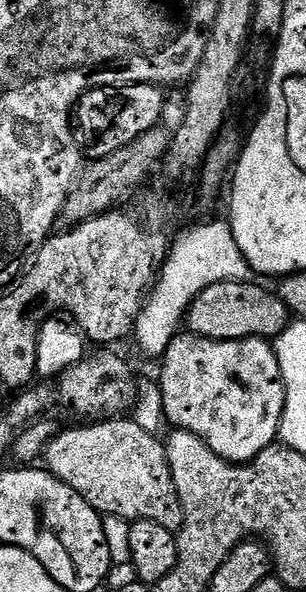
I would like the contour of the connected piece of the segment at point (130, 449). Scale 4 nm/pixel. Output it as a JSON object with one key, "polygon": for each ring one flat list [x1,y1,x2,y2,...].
{"polygon":[[108,417,93,422,93,427,61,430,46,448,47,470,70,485,101,516,154,521,175,533,184,520,184,511,174,489,164,443,128,418,132,417]]}

